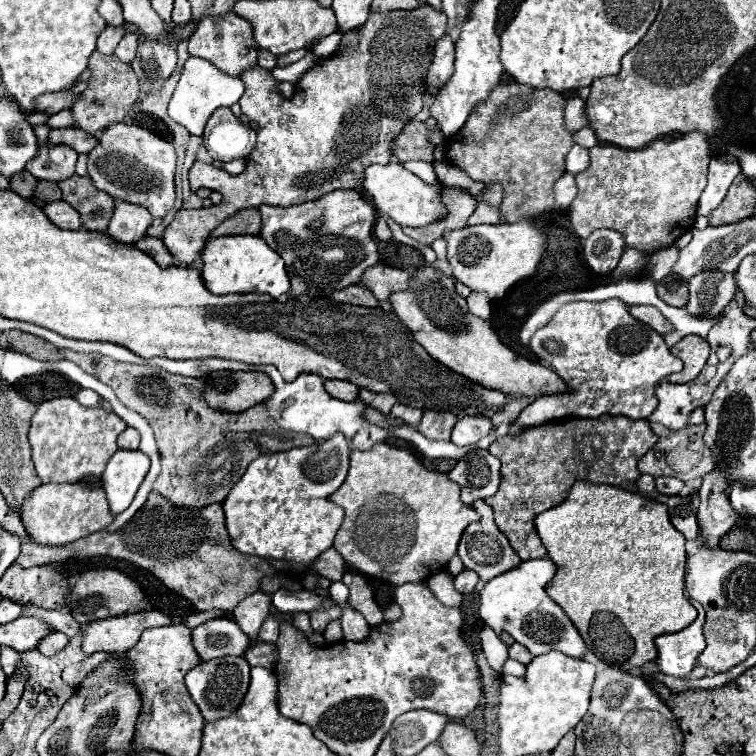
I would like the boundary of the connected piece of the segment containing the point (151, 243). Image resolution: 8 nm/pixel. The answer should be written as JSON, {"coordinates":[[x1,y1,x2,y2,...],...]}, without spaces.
{"coordinates":[[142,237,136,247,144,253,148,253,160,267,170,267,170,265,176,265,176,259,174,255,166,249,166,245,162,243,162,239,154,239,154,237]]}

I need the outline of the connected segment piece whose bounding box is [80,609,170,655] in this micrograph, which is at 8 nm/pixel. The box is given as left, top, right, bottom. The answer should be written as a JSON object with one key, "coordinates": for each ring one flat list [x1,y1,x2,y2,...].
{"coordinates":[[156,609,92,621,80,627,82,651,86,655,92,655,96,651,124,653,138,643,144,629,162,627,168,623,170,623,170,617]]}

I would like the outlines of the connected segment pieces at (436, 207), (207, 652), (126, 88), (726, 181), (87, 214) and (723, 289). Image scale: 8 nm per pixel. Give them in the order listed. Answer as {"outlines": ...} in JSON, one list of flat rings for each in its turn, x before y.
{"outlines":[[[390,161,388,165,370,165,364,171,364,189,372,197,378,215,394,219,400,227,424,227,442,221,440,191,424,183,418,175,406,171,398,161]],[[218,617,192,629,192,643,202,661,226,655,244,655,250,637,230,617]],[[94,51,90,55,90,79,88,79,88,87,82,93,82,99,72,105,72,115,76,121,76,127,84,129,86,133,96,135,98,131,106,129,110,123,118,123,122,121,134,107,138,93,140,93,140,85,138,79,132,71,132,67,124,61,120,61,114,55,102,55,98,51]],[[714,157,710,161,708,185,700,195,696,215,710,215,710,211,714,211,722,203,722,199,728,193,728,187,732,185,732,181,738,175,740,175,738,163,732,163,732,161,724,159,724,157]],[[72,175,58,185,62,189,62,199,80,213,84,229,100,233,108,229,108,221,114,213,114,199,98,191,88,175]],[[718,269,694,275,688,281,688,285,690,285,690,299,686,309,688,313,698,317,720,315,738,291,734,275]]]}

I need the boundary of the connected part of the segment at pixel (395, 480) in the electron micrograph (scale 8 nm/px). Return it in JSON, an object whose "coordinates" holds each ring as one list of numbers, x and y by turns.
{"coordinates":[[376,443,368,451,350,453,348,477,342,487,332,493,330,501,344,509,344,521,334,539,336,551,352,569,390,581,392,585,422,581,428,575,442,571,456,555,464,527,478,519,476,509,460,501,460,487,450,481,448,475,426,469,410,451,390,447,386,443]]}

